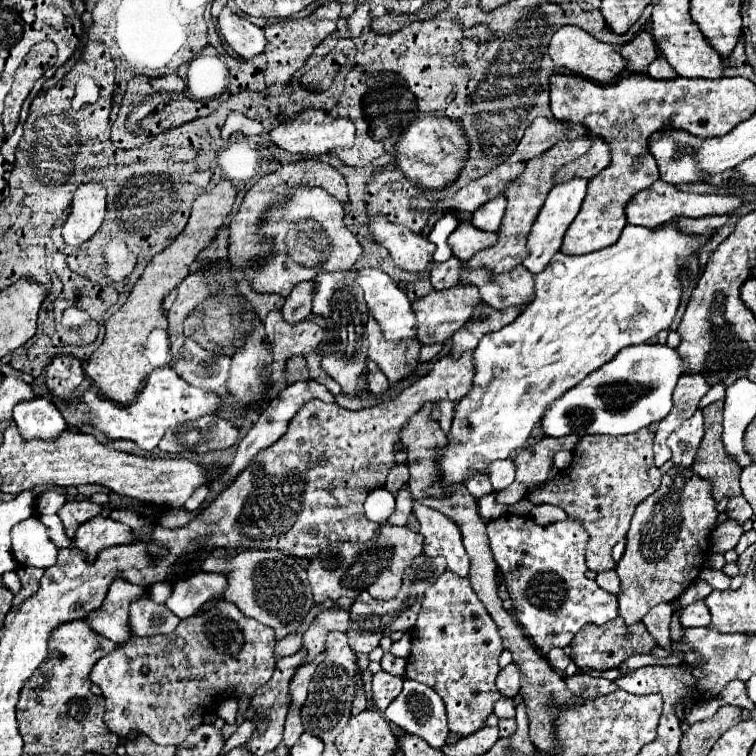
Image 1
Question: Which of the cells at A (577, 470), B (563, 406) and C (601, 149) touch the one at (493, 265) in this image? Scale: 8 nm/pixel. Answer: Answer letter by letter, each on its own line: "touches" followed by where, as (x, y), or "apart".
A: apart
B: apart
C: touches (572, 160)

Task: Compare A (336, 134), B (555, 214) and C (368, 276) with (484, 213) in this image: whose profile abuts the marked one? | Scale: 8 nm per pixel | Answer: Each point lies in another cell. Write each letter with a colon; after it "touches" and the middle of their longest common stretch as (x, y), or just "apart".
A: apart
B: apart
C: apart

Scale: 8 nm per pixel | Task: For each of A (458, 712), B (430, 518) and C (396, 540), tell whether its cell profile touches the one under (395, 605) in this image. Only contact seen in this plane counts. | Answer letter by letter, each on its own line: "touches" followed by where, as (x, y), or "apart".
A: touches (422, 598)
B: touches (436, 556)
C: touches (398, 588)

